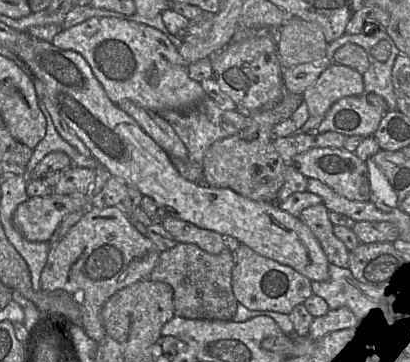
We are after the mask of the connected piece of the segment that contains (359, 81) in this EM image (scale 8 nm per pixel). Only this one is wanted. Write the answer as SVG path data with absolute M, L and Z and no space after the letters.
M329 64L316 82L302 94L310 116L324 117L328 110L340 99L361 96L365 93L363 76L355 69Z

